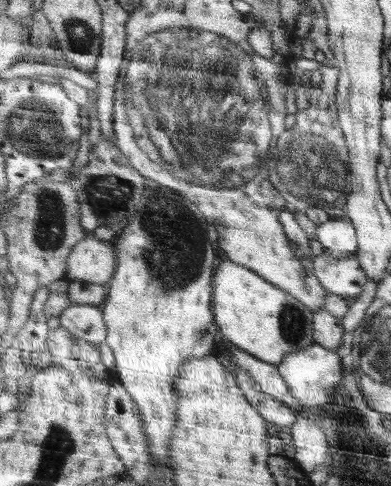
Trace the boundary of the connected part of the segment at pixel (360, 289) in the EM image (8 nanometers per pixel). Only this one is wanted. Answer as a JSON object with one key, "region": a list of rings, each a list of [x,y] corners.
{"region":[[[325,252],[314,260],[314,272],[326,289],[350,300],[363,295],[370,281],[357,254],[342,259]]]}

